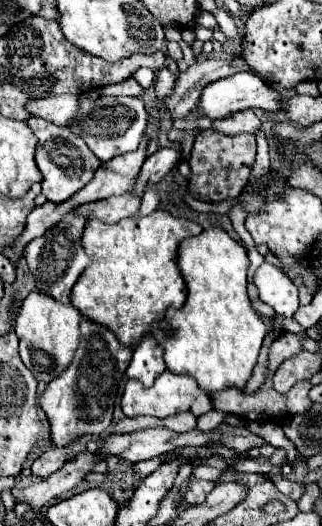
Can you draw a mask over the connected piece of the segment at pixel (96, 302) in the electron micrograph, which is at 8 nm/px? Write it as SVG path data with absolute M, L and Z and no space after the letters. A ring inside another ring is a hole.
M165 210L143 218L125 218L113 226L87 220L81 246L91 258L91 264L71 290L71 304L77 306L87 320L111 330L123 346L137 346L137 342L149 334L151 326L163 318L169 306L183 306L187 288L175 256L179 242L201 234L201 230L199 224L173 218Z

